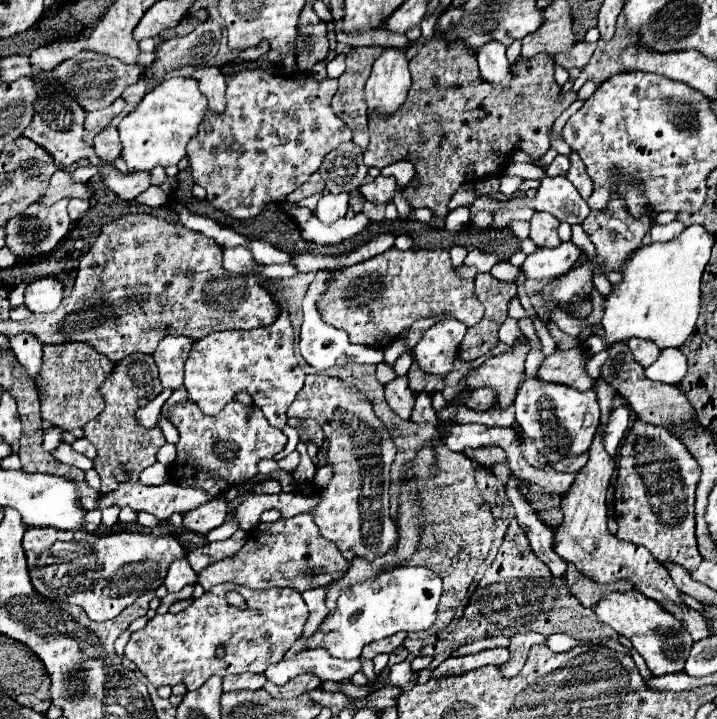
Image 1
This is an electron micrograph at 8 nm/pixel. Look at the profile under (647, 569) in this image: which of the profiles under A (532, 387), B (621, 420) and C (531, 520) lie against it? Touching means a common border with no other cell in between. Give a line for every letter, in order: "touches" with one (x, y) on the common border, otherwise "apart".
A: touches (599, 418)
B: touches (603, 437)
C: touches (556, 551)

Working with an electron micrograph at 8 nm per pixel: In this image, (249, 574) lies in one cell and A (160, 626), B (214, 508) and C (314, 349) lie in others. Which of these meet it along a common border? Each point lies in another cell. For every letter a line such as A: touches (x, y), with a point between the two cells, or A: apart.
A: touches (253, 588)
B: apart
C: apart

